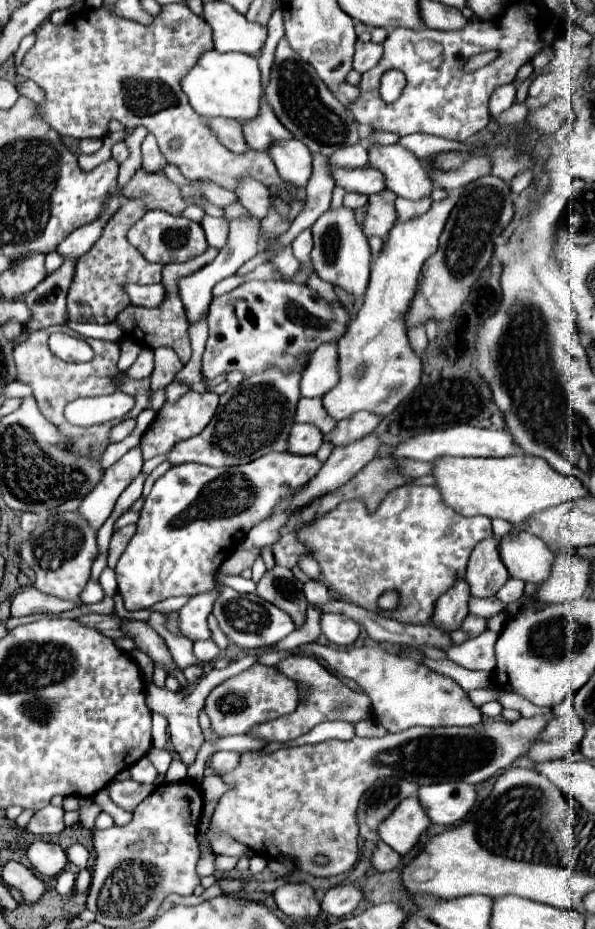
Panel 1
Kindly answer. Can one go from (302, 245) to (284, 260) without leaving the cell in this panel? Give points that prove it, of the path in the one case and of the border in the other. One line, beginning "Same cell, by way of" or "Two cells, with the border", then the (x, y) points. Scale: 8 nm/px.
Two cells, with the border (291, 245), (294, 256), (303, 264), (303, 269), (301, 269), (300, 273), (296, 274), (295, 280)

